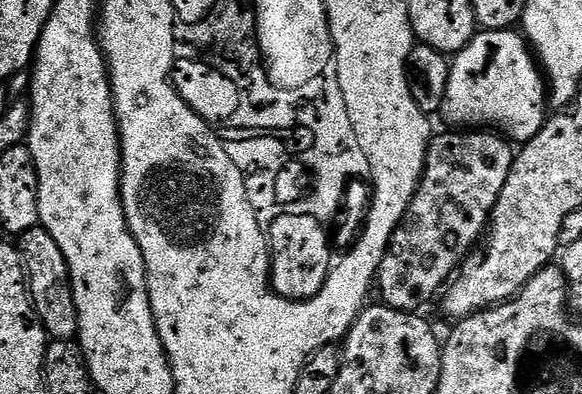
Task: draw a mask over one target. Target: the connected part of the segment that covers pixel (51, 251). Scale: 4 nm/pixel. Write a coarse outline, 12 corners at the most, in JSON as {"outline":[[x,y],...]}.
{"outline":[[41,226],[23,233],[31,304],[51,340],[74,340],[71,271]]}

